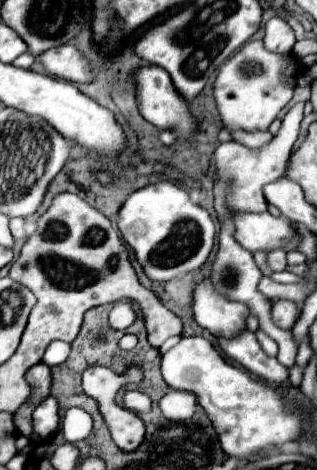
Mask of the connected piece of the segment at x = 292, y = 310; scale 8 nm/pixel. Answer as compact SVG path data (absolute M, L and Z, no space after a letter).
M278 301L272 307L272 319L282 329L292 329L294 323L300 319L300 309L294 301Z

